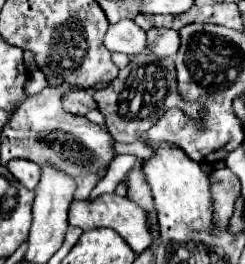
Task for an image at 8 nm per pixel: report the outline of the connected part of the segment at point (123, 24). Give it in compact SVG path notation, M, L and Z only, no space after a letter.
M122 19L108 27L104 35L104 45L108 51L136 55L146 49L146 31L138 27L132 19Z

